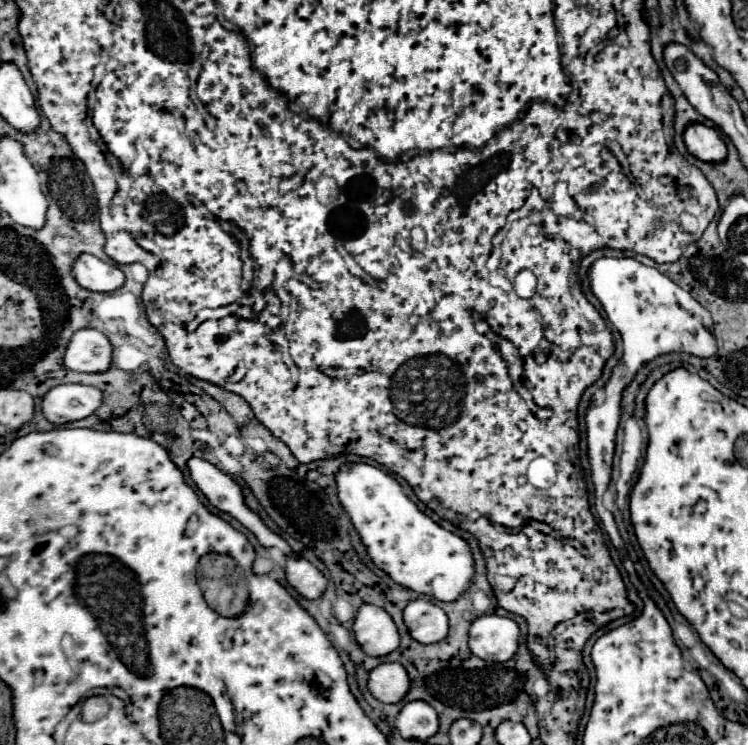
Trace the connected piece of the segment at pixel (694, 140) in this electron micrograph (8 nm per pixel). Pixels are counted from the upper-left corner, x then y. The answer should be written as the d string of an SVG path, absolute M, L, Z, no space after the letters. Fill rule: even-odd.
M691 123L687 125L683 133L683 141L687 149L701 161L719 163L727 155L727 147L719 133L713 127L707 127L703 123Z

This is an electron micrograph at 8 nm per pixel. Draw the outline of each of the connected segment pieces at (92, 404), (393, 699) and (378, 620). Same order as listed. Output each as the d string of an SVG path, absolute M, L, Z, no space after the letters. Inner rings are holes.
M57 385L49 389L41 401L41 411L53 425L79 421L95 413L103 393L89 385Z
M381 663L369 673L367 687L381 703L399 703L409 689L409 677L403 665Z
M361 605L355 621L353 635L369 657L383 657L399 647L399 633L389 613L375 605Z

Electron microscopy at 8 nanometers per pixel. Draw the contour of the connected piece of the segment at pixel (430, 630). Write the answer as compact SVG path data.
M425 599L411 601L403 611L403 621L409 635L419 643L437 643L449 631L445 611Z

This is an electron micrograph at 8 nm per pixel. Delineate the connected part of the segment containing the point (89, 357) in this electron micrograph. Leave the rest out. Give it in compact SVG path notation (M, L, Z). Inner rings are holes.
M79 329L67 343L63 365L73 371L101 373L111 363L111 343L97 329Z

